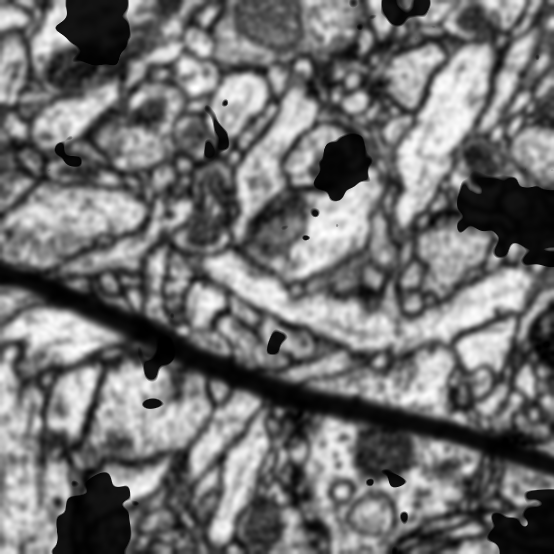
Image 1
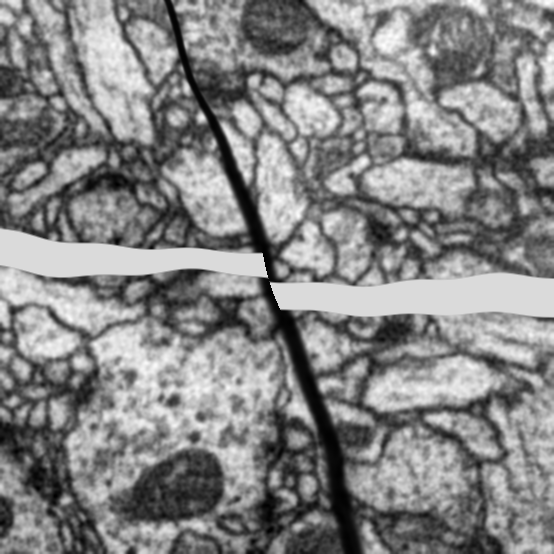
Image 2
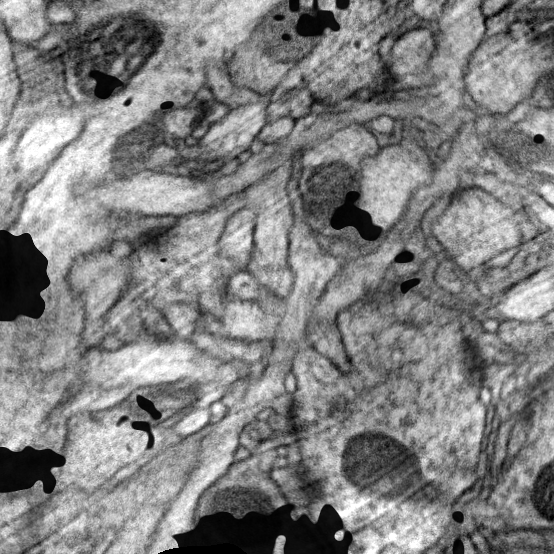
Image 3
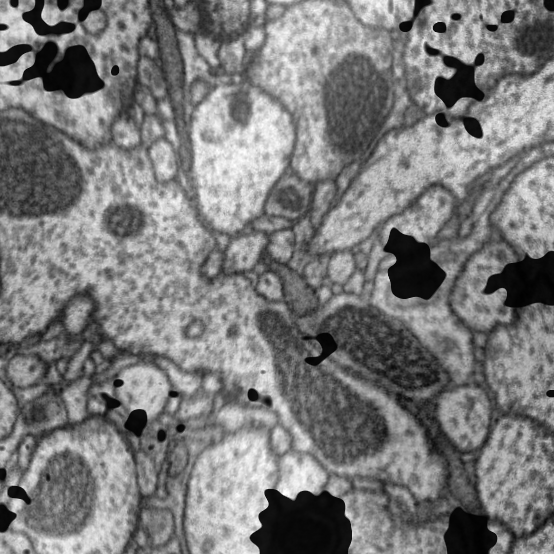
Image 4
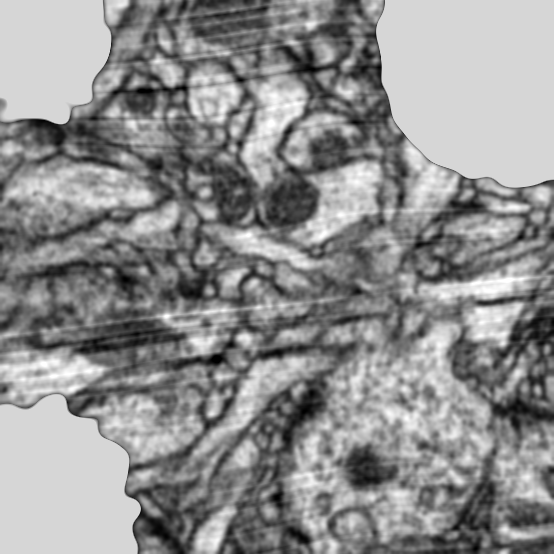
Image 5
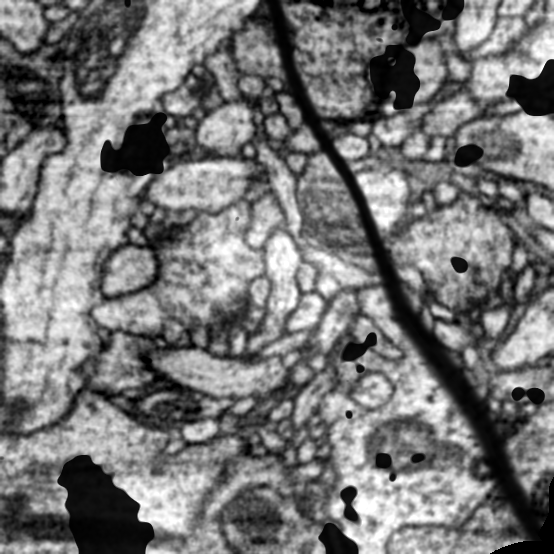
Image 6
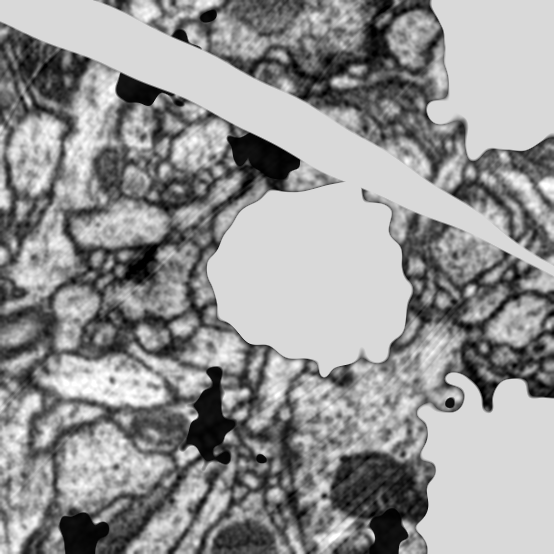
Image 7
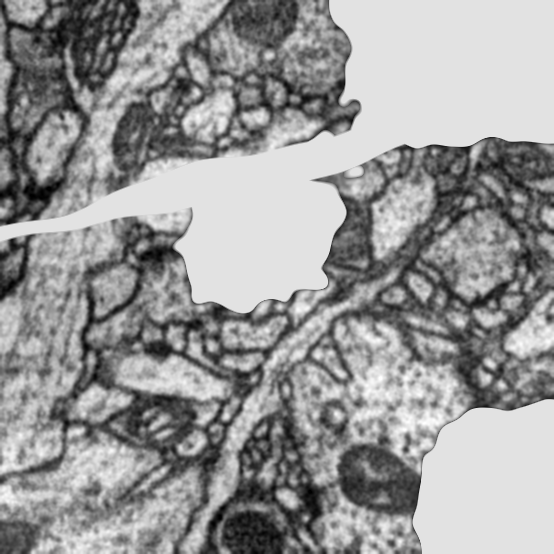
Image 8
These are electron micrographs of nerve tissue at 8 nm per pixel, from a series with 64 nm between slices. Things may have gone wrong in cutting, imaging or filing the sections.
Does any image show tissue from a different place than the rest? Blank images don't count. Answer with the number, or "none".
4

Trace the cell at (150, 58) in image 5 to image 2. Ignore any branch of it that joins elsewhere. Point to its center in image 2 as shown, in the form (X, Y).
(332, 84)

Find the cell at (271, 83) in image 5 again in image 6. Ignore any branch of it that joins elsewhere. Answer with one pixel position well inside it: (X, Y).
(282, 257)

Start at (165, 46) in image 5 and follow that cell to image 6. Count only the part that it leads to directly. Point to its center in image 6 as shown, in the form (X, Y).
(226, 73)

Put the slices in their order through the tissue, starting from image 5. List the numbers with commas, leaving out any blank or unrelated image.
5, 1, 2, 7, 3, 8, 6

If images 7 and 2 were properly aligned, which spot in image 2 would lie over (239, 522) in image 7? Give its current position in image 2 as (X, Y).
(327, 524)

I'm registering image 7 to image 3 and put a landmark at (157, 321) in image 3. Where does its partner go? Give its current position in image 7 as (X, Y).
(129, 341)

